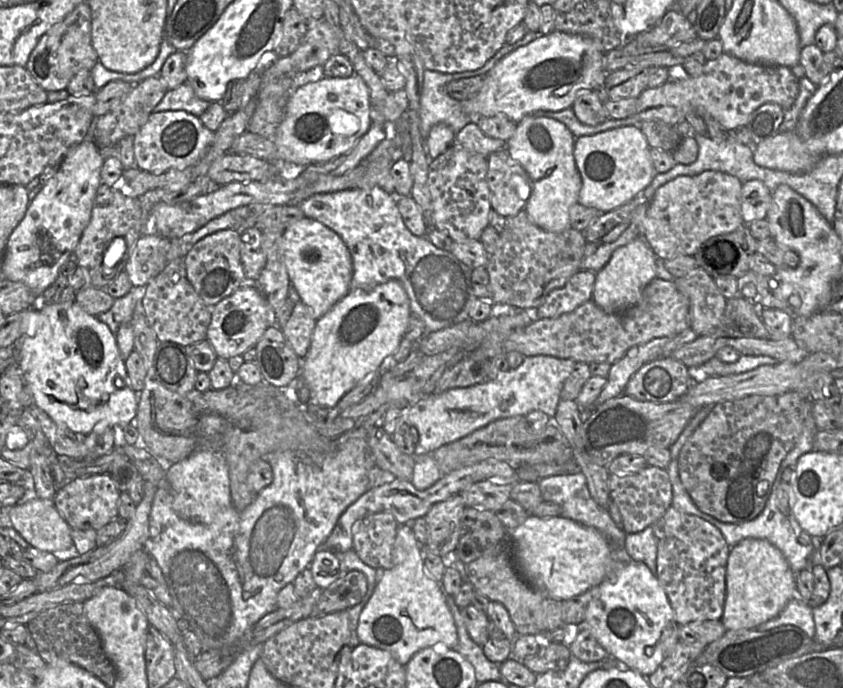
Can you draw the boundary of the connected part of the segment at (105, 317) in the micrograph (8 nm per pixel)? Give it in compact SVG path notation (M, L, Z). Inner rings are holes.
M133 287L123 297L115 298L112 307L107 312L94 317L106 324L115 335L121 325L131 323L136 303L142 301L144 293L145 287Z

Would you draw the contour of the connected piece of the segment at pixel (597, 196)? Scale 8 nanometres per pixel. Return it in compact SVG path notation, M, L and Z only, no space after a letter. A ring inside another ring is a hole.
M635 125L576 138L574 158L582 180L578 204L609 212L630 202L657 174L649 150L645 135Z

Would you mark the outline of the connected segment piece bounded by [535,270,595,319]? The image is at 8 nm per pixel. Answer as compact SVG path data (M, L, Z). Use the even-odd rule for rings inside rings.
M580 270L561 288L551 291L541 305L536 308L536 317L556 318L574 311L592 299L595 273Z

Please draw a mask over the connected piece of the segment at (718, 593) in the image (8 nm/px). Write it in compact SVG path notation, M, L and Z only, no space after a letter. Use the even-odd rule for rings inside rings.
M672 506L652 527L657 543L657 578L668 596L677 623L685 625L694 621L720 620L725 606L726 571L731 550L720 530L710 522Z

